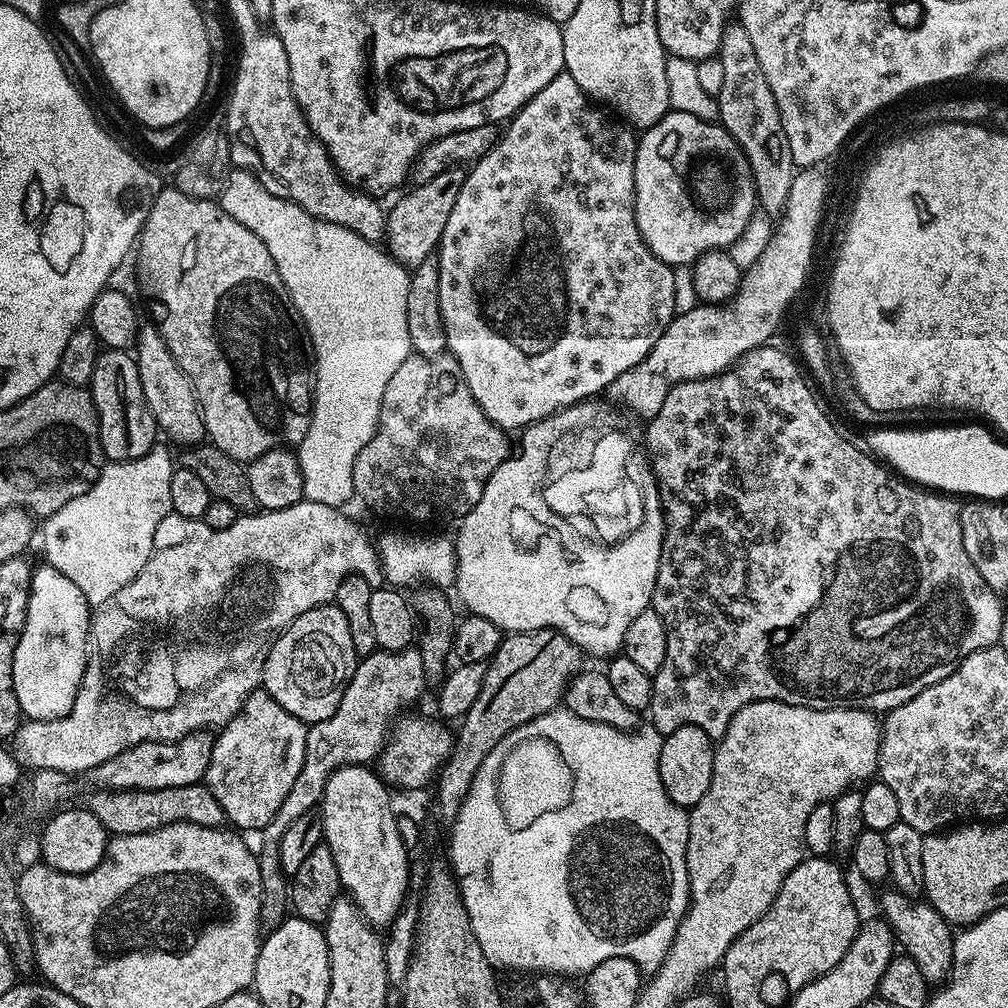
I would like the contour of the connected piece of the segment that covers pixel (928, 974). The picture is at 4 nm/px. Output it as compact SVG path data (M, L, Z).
M889 890L880 896L879 915L892 927L895 943L904 947L901 948L903 955L914 958L918 970L922 970L922 978L926 978L929 986L936 986L947 980L952 969L954 932L938 910L927 902L920 902L902 892Z

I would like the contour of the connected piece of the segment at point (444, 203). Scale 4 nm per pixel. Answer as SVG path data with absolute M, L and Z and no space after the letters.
M463 167L447 168L438 174L438 178L409 187L409 192L392 209L387 209L386 248L399 264L416 269L428 255L439 249L442 230L446 230L446 222L450 218L450 210L454 210L454 202L458 202L458 194L462 194L465 175Z

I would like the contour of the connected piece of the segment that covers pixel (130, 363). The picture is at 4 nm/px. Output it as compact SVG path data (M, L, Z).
M122 348L101 351L94 366L90 391L100 419L100 445L105 457L109 461L115 462L117 460L137 460L145 456L157 443L158 429L154 414L150 414L150 406L146 406L146 394L142 394L142 378L138 378L135 355Z

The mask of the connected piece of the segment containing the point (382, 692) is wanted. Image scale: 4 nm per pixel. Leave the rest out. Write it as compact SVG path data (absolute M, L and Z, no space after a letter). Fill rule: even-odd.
M415 647L404 648L401 652L371 652L357 663L356 673L342 694L342 702L338 702L338 710L334 710L329 720L309 727L306 758L298 779L294 781L294 786L290 786L286 802L278 806L274 818L262 830L264 845L258 848L258 859L262 874L260 918L265 925L279 924L290 900L290 884L278 862L279 840L282 834L286 834L286 826L290 826L290 822L296 821L301 814L313 811L323 801L324 787L331 772L346 764L368 766L379 757L390 735L390 725L401 715L400 707L414 703L423 694L424 684L426 677L422 658Z

